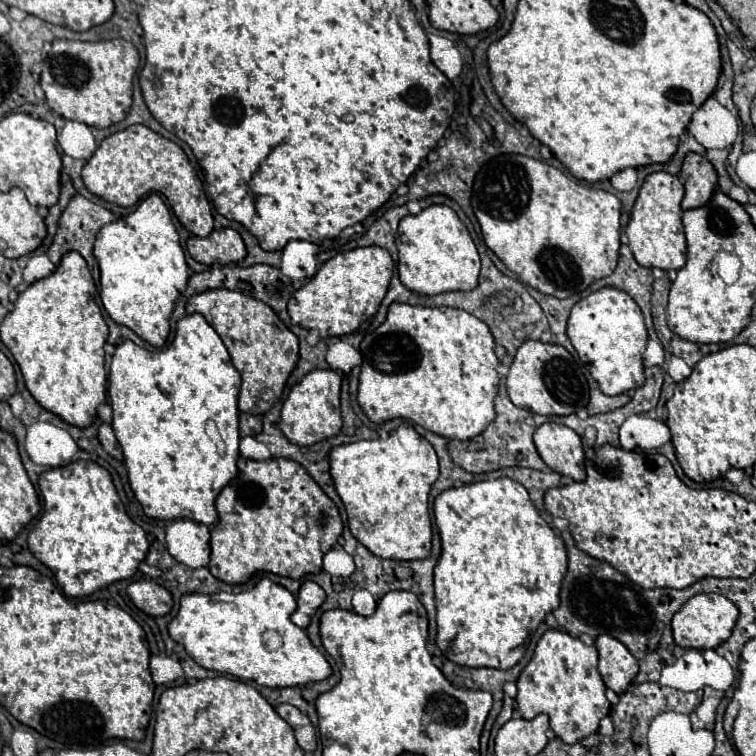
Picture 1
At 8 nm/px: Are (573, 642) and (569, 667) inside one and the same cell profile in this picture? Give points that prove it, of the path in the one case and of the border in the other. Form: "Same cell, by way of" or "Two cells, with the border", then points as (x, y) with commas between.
Same cell, by way of (571, 655)

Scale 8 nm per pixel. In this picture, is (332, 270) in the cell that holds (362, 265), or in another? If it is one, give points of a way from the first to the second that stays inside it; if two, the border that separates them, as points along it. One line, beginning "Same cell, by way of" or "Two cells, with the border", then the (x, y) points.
Same cell, by way of (347, 270)

